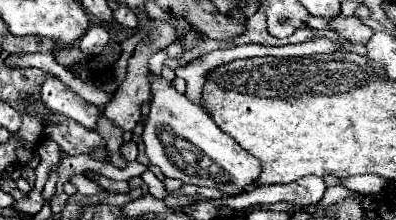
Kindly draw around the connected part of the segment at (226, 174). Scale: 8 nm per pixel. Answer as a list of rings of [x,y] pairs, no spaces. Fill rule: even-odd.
[[[147,73],[151,87],[151,111],[143,129],[145,153],[165,177],[193,183],[199,187],[217,187],[223,193],[249,191],[261,173],[261,163],[251,157],[229,133],[225,133],[199,105],[179,93],[171,81]]]

